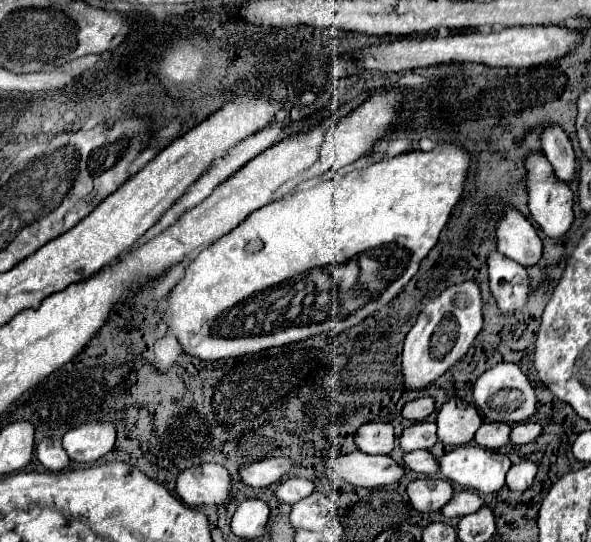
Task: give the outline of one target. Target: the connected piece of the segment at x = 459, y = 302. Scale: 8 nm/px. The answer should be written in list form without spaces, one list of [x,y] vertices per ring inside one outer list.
[[[464,281],[442,291],[436,299],[422,307],[418,321],[408,331],[402,351],[402,383],[406,393],[416,393],[440,379],[452,365],[456,365],[476,335],[482,329],[482,299],[480,287],[474,281]]]

